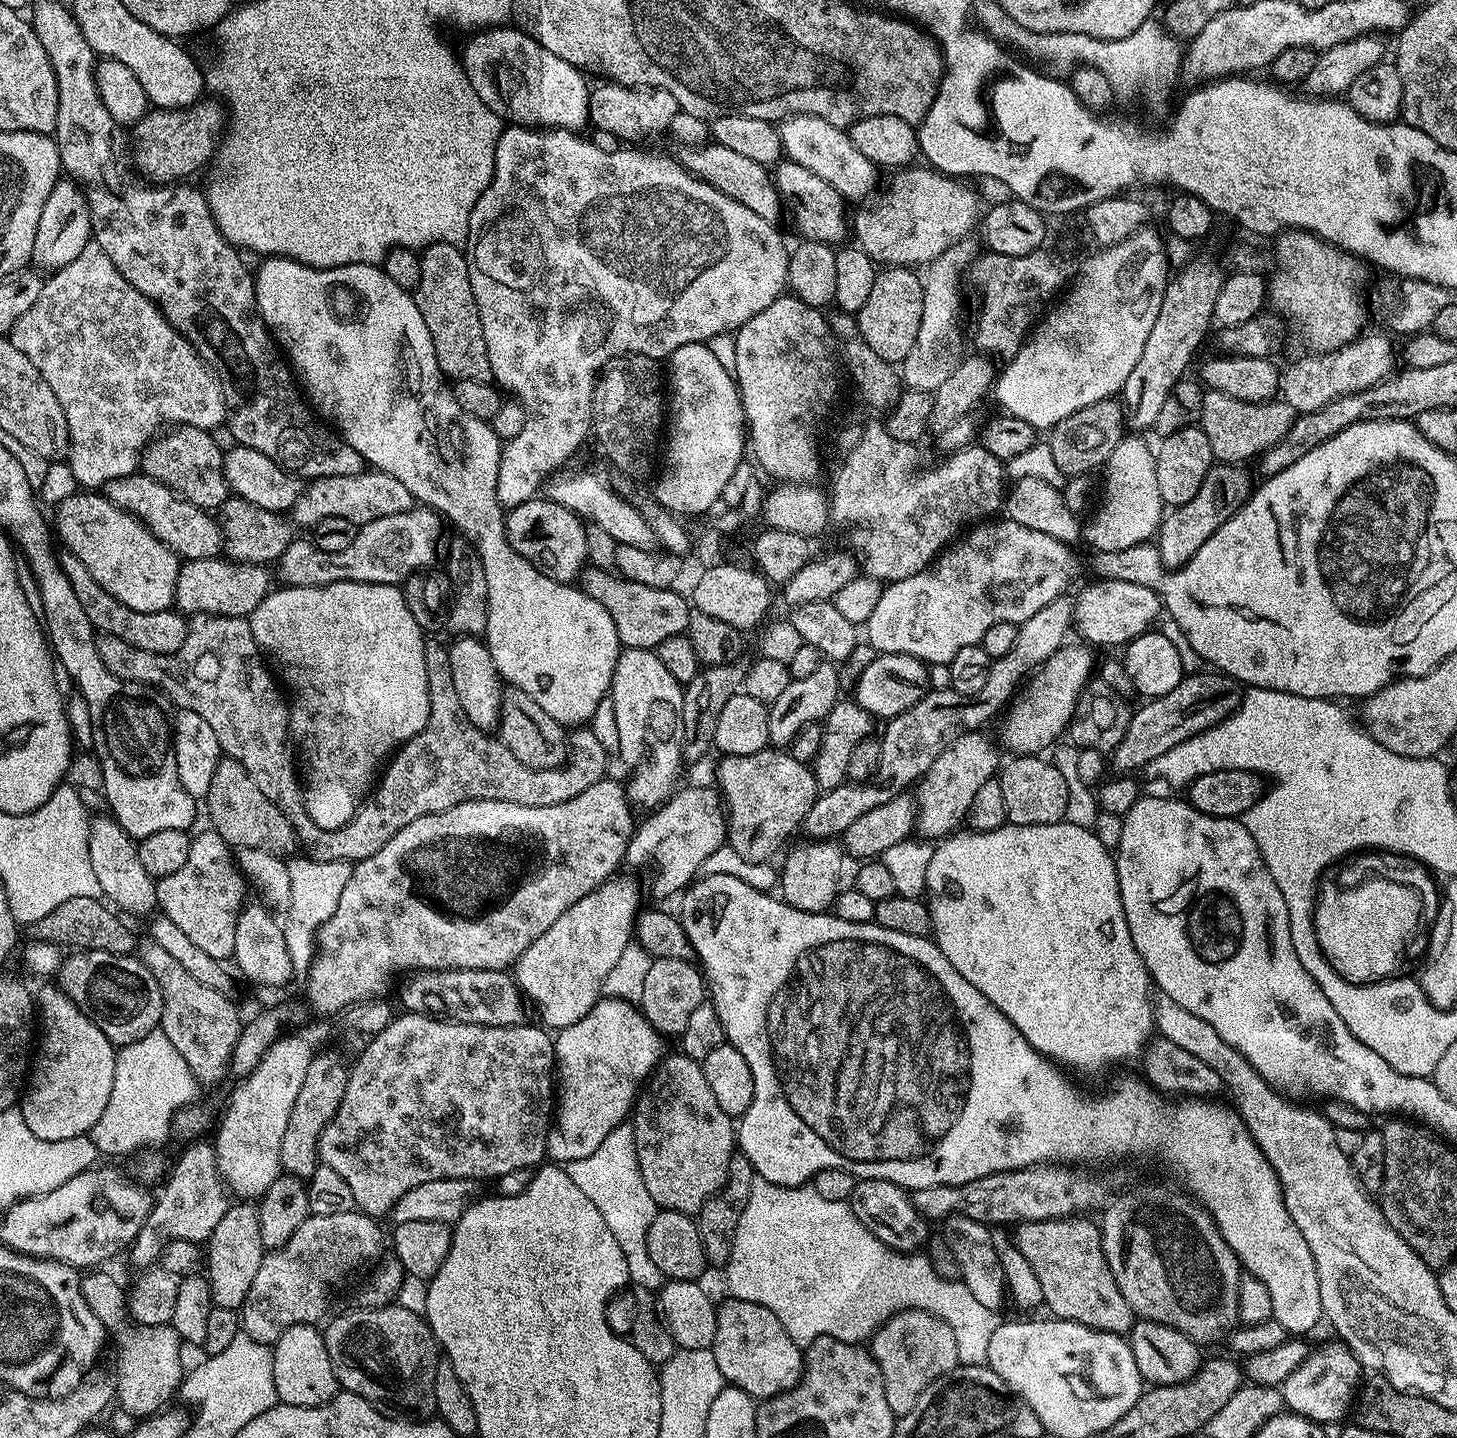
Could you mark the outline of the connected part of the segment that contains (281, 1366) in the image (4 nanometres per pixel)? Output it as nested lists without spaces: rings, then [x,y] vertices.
[[[299,1324],[290,1326],[271,1345],[274,1358],[274,1390],[281,1404],[317,1408],[329,1404],[338,1395],[338,1385],[330,1354],[326,1350],[324,1333],[317,1325]]]

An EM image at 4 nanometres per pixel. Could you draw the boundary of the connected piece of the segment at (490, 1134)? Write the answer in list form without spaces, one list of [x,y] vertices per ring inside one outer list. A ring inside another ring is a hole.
[[[400,1014],[393,1018],[384,1030],[373,1035],[367,1041],[369,1044],[365,1046],[364,1053],[357,1058],[356,1065],[351,1065],[346,1082],[346,1094],[342,1094],[342,1102],[334,1118],[320,1135],[319,1159],[348,1183],[354,1193],[356,1208],[365,1216],[380,1218],[383,1212],[385,1215],[391,1211],[394,1202],[398,1202],[398,1198],[402,1198],[406,1190],[414,1190],[414,1186],[422,1186],[422,1182],[434,1182],[438,1178],[479,1182],[492,1180],[495,1176],[508,1176],[511,1172],[522,1171],[523,1168],[535,1169],[545,1159],[548,1134],[554,1124],[556,1049],[553,1037],[543,1027],[540,1028],[531,1028],[527,1022],[503,1028],[485,1024],[454,1024],[451,1020],[433,1018],[428,1014]]]

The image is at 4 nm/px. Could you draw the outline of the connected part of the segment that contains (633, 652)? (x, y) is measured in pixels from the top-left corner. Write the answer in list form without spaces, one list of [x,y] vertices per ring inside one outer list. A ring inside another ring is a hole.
[[[624,648],[621,651],[618,662],[614,666],[614,674],[612,675],[612,686],[610,689],[610,706],[614,710],[614,718],[618,718],[618,746],[620,751],[618,759],[622,763],[628,764],[628,768],[632,773],[626,779],[626,795],[633,805],[648,808],[646,810],[655,810],[672,795],[677,787],[676,779],[680,776],[680,764],[684,760],[684,727],[682,726],[682,702],[684,701],[684,688],[674,678],[674,674],[670,674],[670,670],[666,670],[666,666],[662,666],[662,662],[656,657],[655,651],[651,648]]]

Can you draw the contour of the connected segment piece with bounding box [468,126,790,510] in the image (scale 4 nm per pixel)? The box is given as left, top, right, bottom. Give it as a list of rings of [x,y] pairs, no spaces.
[[[508,126],[500,133],[496,157],[492,160],[492,181],[478,198],[468,223],[469,229],[481,228],[480,237],[468,256],[468,277],[478,302],[478,314],[482,318],[482,334],[486,338],[486,352],[490,354],[492,380],[497,385],[505,384],[512,391],[509,393],[515,394],[524,408],[532,408],[530,419],[526,426],[522,426],[522,434],[507,441],[502,448],[496,496],[505,509],[511,510],[533,499],[539,493],[536,491],[545,487],[549,476],[561,469],[558,467],[583,446],[584,439],[589,439],[592,430],[592,390],[598,373],[609,360],[637,352],[660,362],[678,350],[678,346],[702,344],[723,332],[735,333],[737,328],[754,314],[766,310],[766,306],[770,306],[770,302],[785,291],[790,252],[787,247],[784,249],[784,240],[772,229],[773,225],[758,218],[754,210],[746,210],[742,202],[734,202],[734,198],[692,175],[673,157],[672,160],[650,152],[635,152],[632,146],[620,146],[617,152],[607,152],[566,128],[533,130]]]

